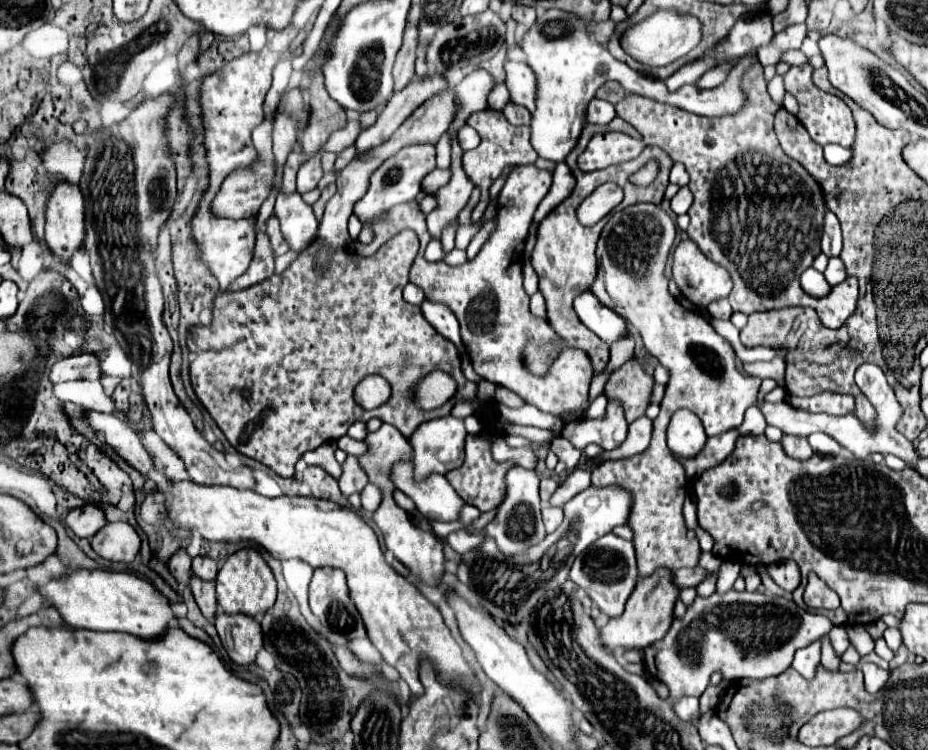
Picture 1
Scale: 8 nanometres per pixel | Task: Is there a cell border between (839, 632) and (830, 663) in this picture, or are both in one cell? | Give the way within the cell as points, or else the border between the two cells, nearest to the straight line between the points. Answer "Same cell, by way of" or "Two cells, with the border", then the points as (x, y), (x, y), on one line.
Two cells, with the border (828, 635), (830, 637), (830, 642), (833, 646), (834, 652), (837, 654), (837, 657), (841, 658)

